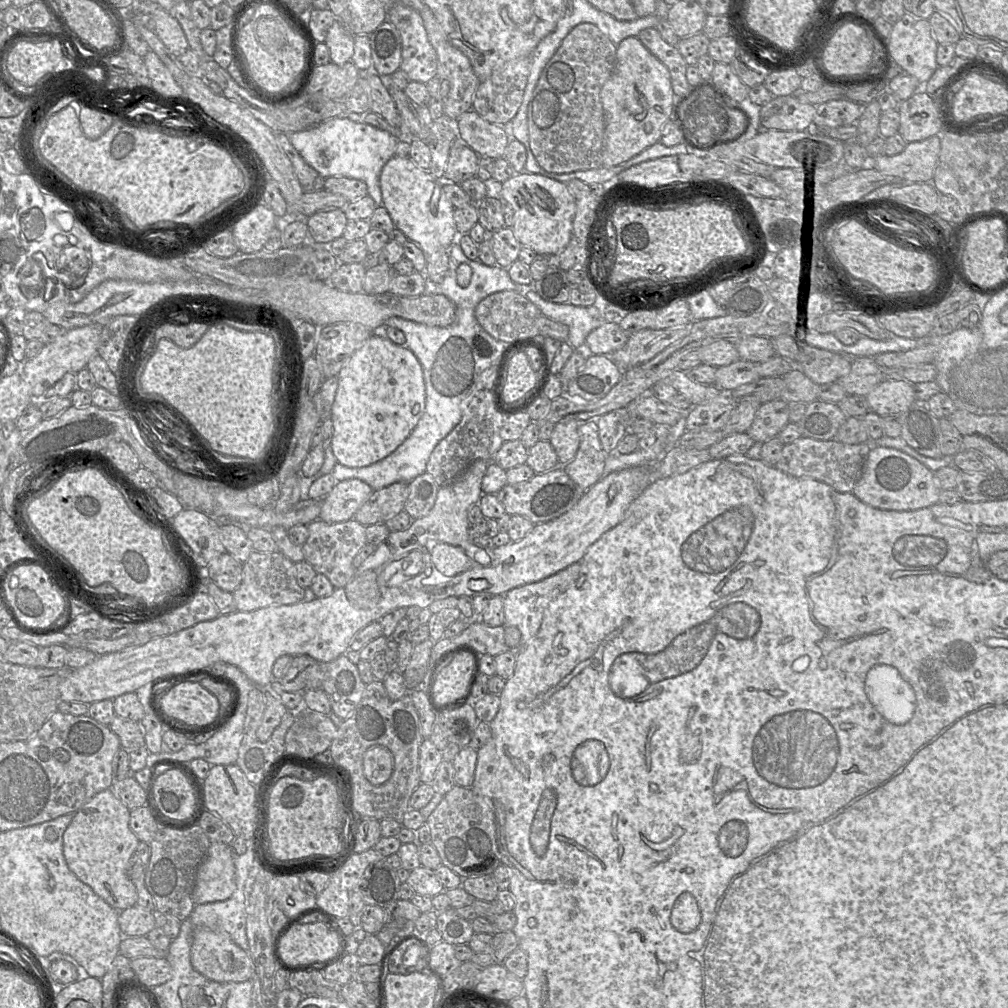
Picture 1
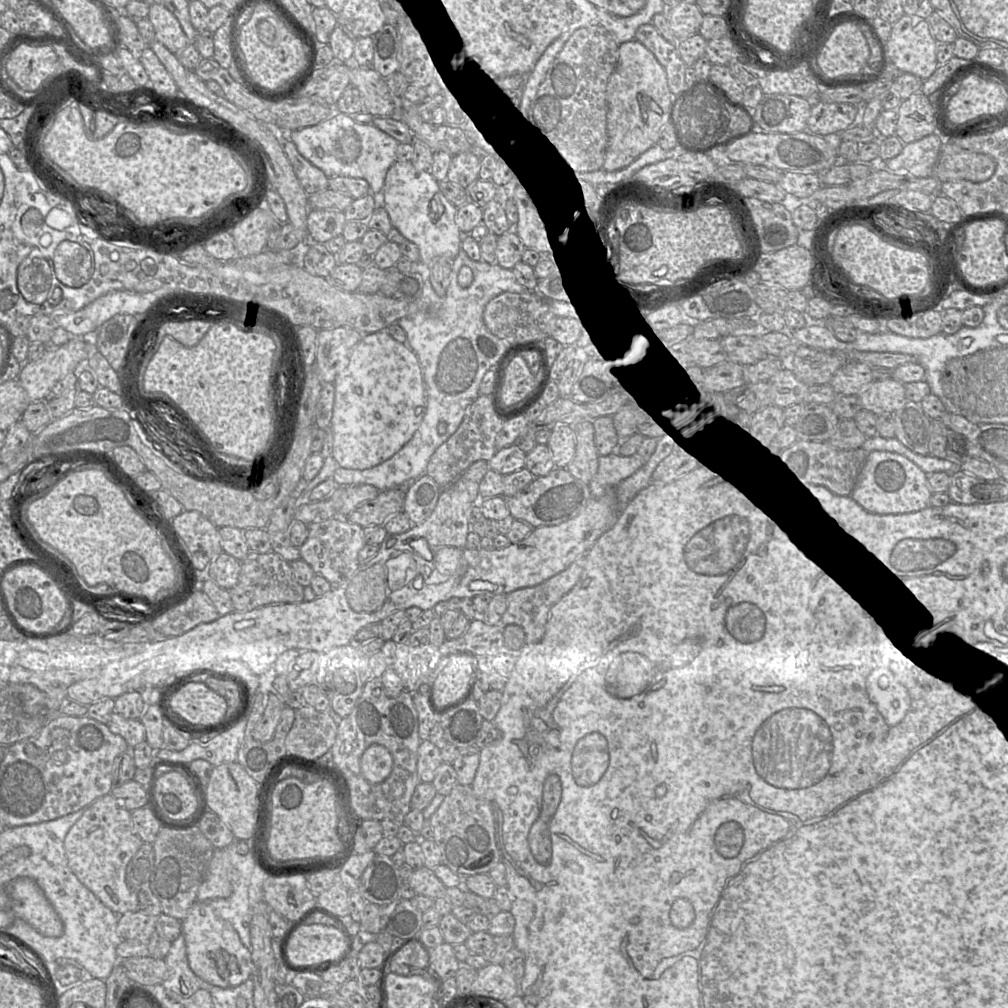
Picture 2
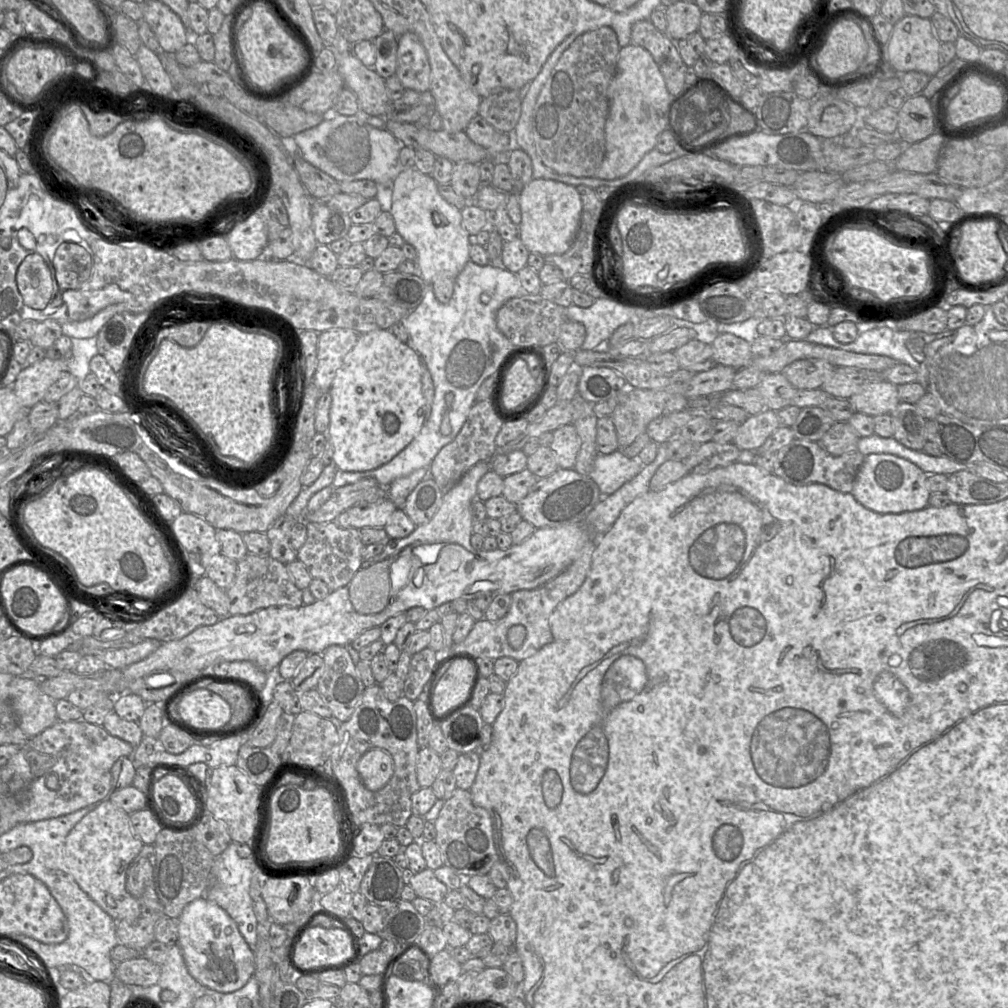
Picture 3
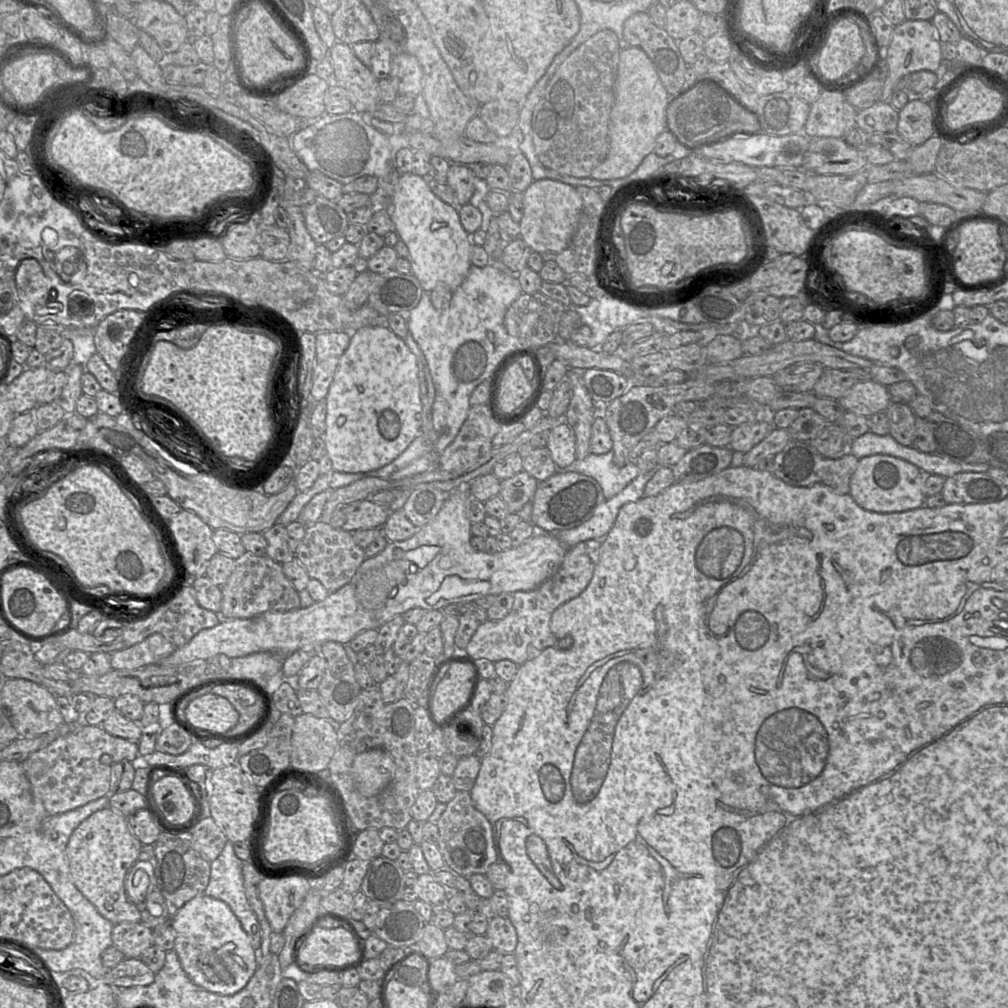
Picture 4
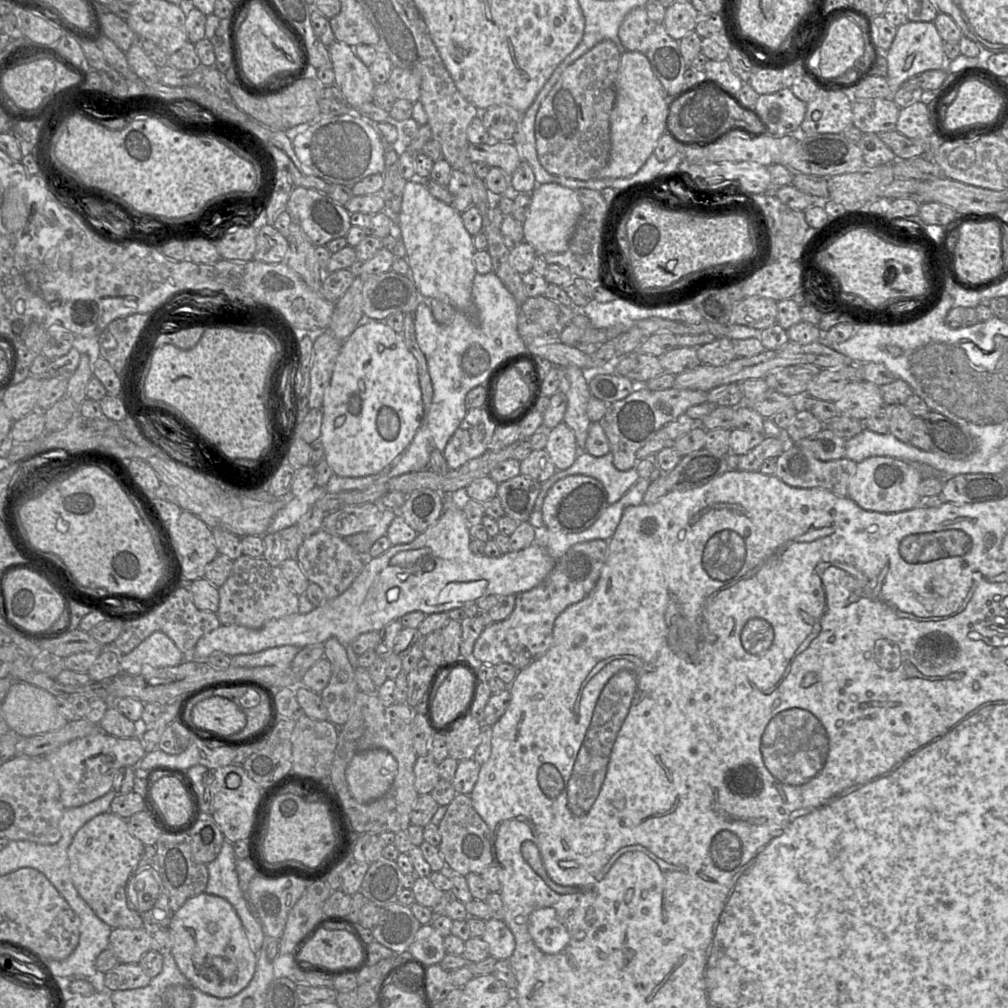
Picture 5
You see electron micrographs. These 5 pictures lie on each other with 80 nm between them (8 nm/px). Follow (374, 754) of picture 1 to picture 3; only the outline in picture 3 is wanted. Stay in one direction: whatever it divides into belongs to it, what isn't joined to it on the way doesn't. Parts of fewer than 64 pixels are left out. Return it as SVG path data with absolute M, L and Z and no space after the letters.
M380 748L366 751L357 762L357 772L370 791L382 789L394 773L394 763L388 752Z

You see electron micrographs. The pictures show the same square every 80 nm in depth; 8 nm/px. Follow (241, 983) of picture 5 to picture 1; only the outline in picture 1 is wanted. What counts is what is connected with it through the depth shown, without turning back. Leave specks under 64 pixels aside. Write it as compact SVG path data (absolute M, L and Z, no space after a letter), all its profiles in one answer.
M195 930L191 943L193 968L217 982L244 982L253 977L253 962L248 952L223 931Z

